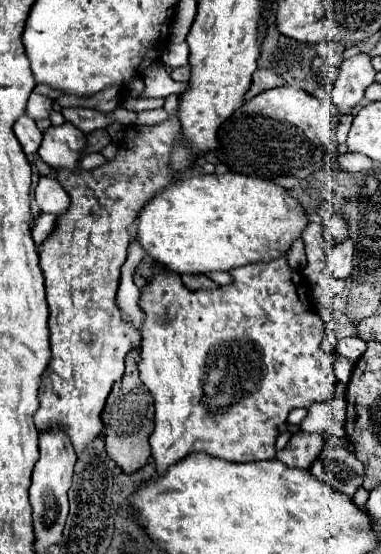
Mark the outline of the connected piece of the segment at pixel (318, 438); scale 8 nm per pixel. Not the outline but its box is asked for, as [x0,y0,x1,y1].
[276,431,324,469]

